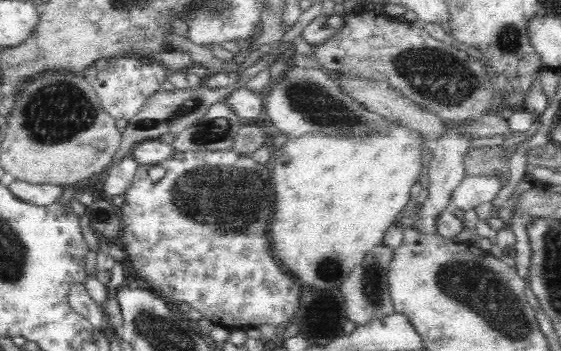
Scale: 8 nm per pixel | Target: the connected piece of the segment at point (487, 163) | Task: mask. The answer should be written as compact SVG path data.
M490 146L470 149L465 155L467 175L508 174L508 158L500 156L504 146Z

